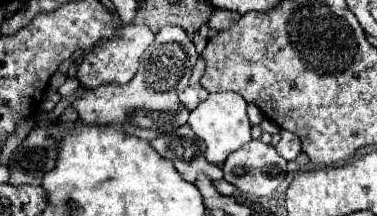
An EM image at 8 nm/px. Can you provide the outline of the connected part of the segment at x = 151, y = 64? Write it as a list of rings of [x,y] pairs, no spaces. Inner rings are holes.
[[[164,27],[156,33],[156,41],[142,55],[140,67],[134,79],[126,85],[102,85],[98,89],[86,91],[72,105],[84,123],[120,123],[126,133],[136,135],[140,139],[152,141],[156,135],[176,131],[178,127],[188,123],[190,111],[178,103],[176,91],[188,85],[192,75],[192,67],[198,59],[192,39],[180,27]]]

